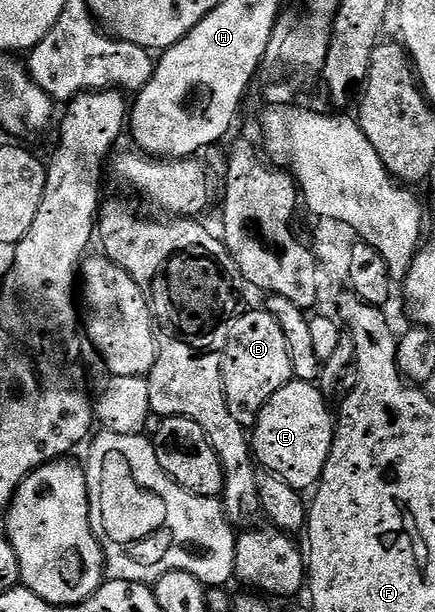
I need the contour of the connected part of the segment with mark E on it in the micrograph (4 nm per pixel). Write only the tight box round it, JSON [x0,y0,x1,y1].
[249,378,337,493]

